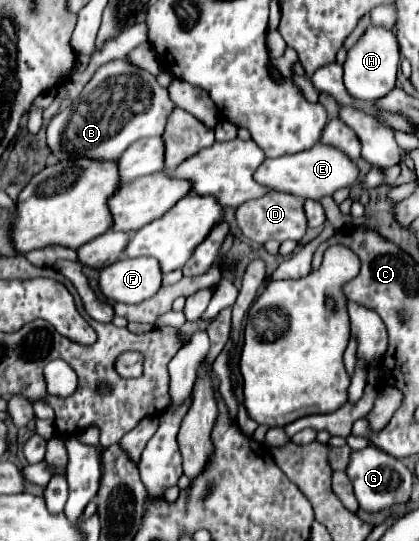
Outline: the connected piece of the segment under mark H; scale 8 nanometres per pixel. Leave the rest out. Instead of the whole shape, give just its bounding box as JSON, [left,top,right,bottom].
[343,25,399,101]

